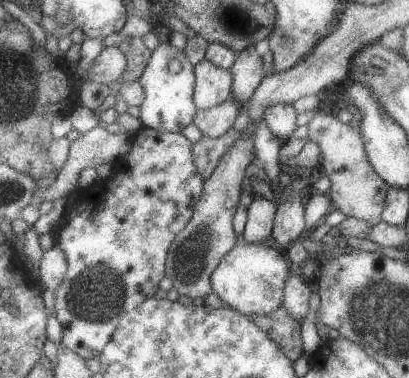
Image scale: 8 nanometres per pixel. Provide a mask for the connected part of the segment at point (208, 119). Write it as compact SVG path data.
M230 98L228 102L214 106L210 110L199 109L194 123L205 136L220 138L234 128L244 107L246 106L236 98Z

